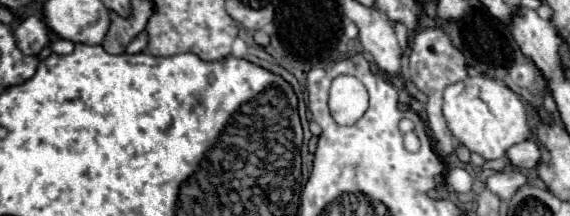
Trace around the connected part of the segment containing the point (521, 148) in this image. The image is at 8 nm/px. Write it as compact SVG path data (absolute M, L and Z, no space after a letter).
M525 140L525 142L519 142L515 146L511 146L507 150L507 158L511 162L511 166L519 168L519 170L529 170L529 168L535 168L537 162L539 162L539 156L541 156L541 150L535 142L531 140Z

